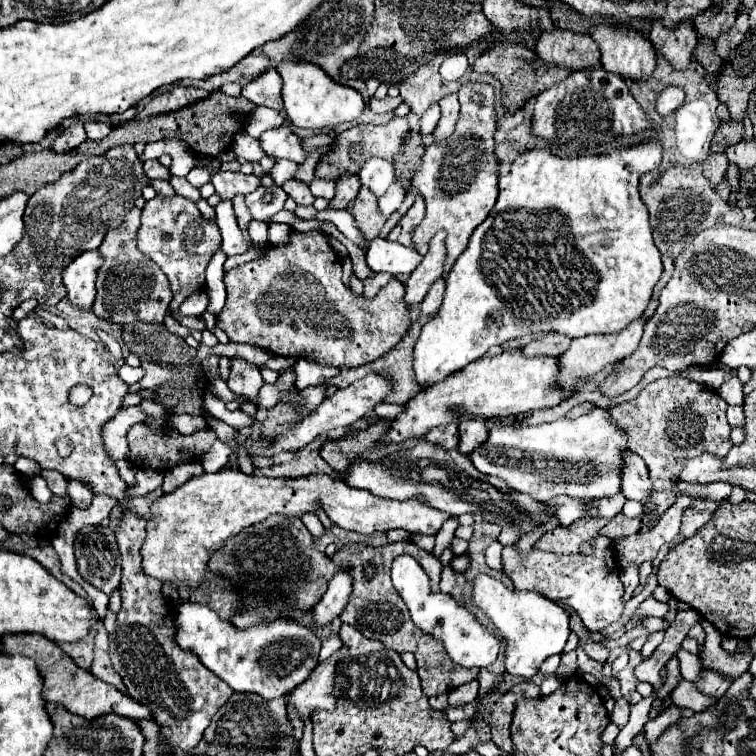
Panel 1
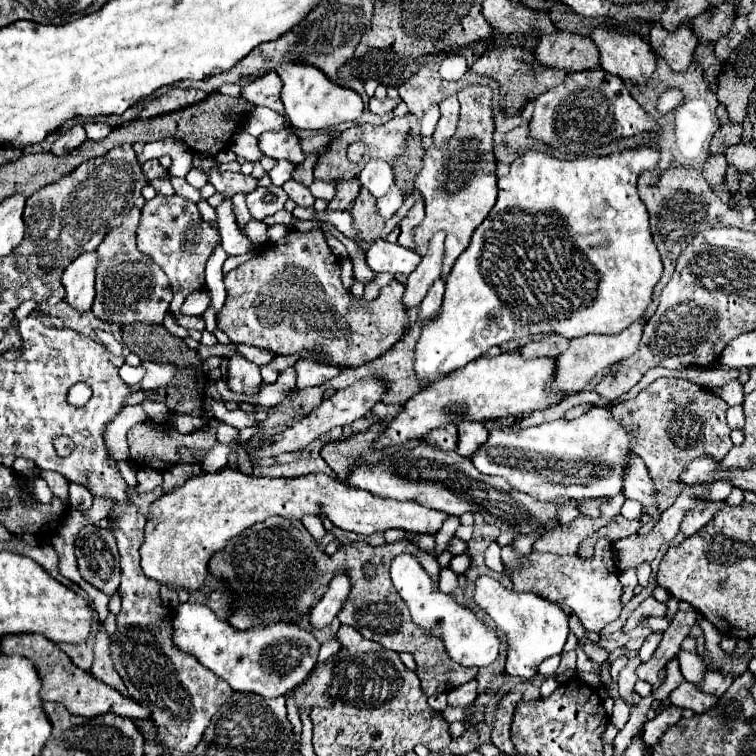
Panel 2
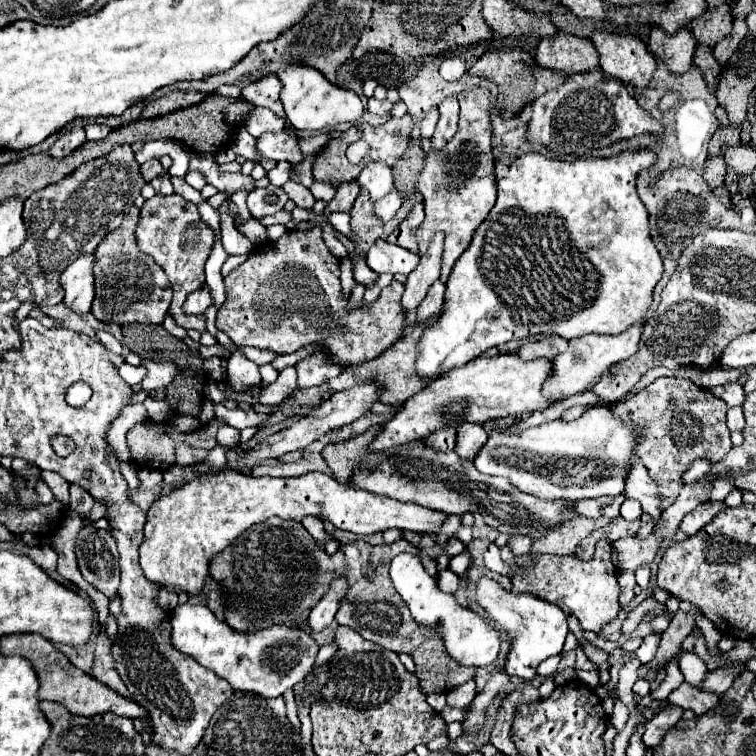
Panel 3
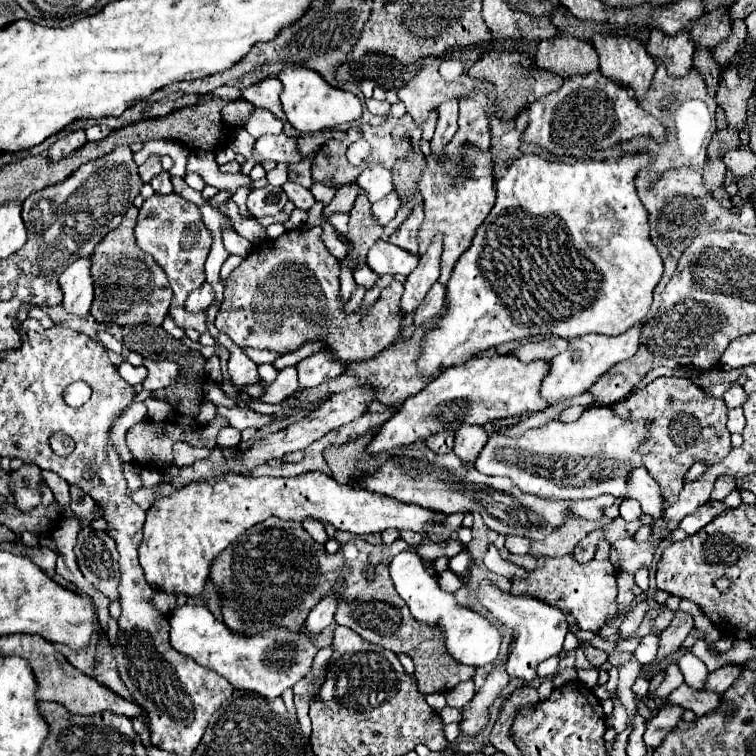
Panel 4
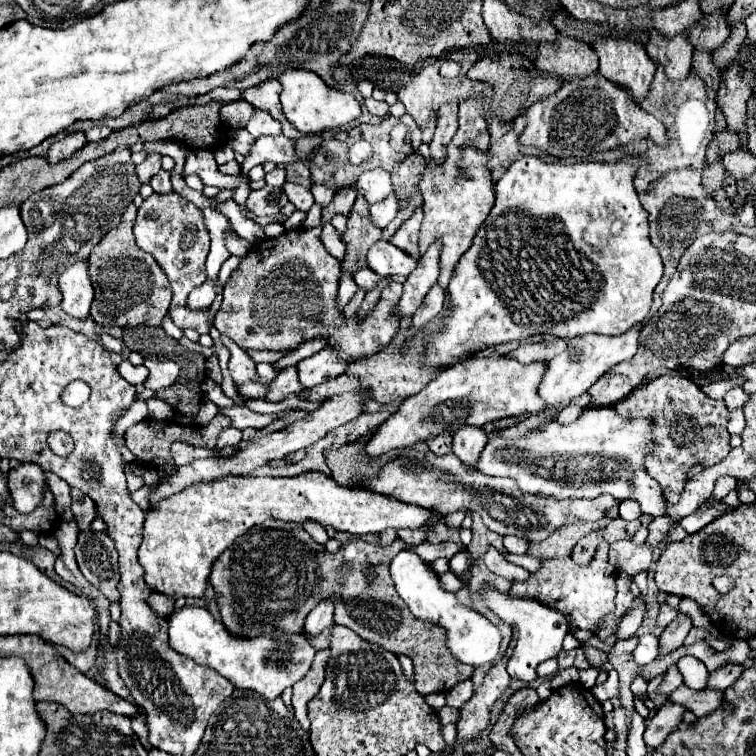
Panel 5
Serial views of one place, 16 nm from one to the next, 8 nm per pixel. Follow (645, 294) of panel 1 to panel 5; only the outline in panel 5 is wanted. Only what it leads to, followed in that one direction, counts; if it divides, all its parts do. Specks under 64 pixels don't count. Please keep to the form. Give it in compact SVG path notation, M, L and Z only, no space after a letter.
M524 156L510 164L506 174L496 182L496 204L486 218L486 222L480 226L474 244L470 250L460 258L456 266L456 274L450 280L448 296L452 300L450 314L444 318L442 330L436 334L430 334L428 348L426 348L426 360L422 362L422 368L428 370L442 370L456 362L462 362L464 358L470 358L474 352L500 344L510 340L526 340L530 336L558 336L558 338L574 338L588 332L594 334L606 334L606 336L618 336L624 334L628 328L640 324L646 320L650 308L652 308L652 292L658 286L662 278L662 260L656 252L656 246L650 242L648 236L648 214L638 202L632 178L636 168L642 164L640 158L624 158L610 164L596 164L596 162L576 162L572 166L564 164L546 164L536 156Z

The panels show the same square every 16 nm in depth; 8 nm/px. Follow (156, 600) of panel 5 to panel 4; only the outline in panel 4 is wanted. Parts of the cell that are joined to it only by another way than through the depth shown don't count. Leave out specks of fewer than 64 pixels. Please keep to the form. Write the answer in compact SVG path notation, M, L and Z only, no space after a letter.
M158 592L158 596L152 598L152 606L160 614L170 614L176 608L176 596L174 594L166 594L166 592Z

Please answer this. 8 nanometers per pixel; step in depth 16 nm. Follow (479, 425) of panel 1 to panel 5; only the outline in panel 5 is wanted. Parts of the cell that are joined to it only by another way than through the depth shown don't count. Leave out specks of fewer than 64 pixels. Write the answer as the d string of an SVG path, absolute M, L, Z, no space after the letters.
M458 428L452 436L452 454L458 456L466 466L476 468L480 452L488 444L488 436L482 428Z

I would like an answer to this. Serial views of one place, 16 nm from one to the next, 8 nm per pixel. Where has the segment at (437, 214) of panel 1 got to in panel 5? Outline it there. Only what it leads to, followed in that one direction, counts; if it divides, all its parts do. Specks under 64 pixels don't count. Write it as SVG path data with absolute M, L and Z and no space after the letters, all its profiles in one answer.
M478 96L476 102L460 104L460 128L454 140L448 144L448 156L442 166L428 164L424 176L420 180L420 192L424 196L424 220L420 228L420 254L428 250L428 246L438 238L442 242L440 250L440 278L438 286L448 296L448 282L454 276L454 268L460 256L472 246L472 240L478 228L488 218L494 192L492 182L488 180L488 168L484 168L484 152L488 150L488 130L486 120L482 116L484 100Z

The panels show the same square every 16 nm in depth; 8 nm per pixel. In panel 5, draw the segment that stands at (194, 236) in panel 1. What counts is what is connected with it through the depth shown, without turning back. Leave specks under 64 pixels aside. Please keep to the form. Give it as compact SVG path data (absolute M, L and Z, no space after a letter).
M152 194L142 202L138 208L138 216L134 222L134 236L136 244L154 256L158 266L170 280L172 286L172 304L170 304L170 318L178 328L194 329L200 334L210 332L209 308L194 311L188 308L186 300L190 290L204 284L206 280L206 256L210 250L210 236L204 226L204 214L192 202L184 200L180 194Z

